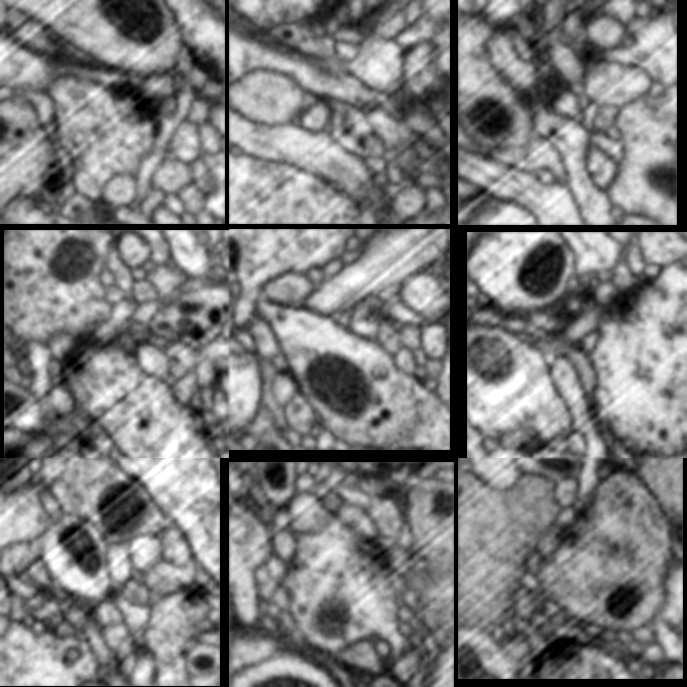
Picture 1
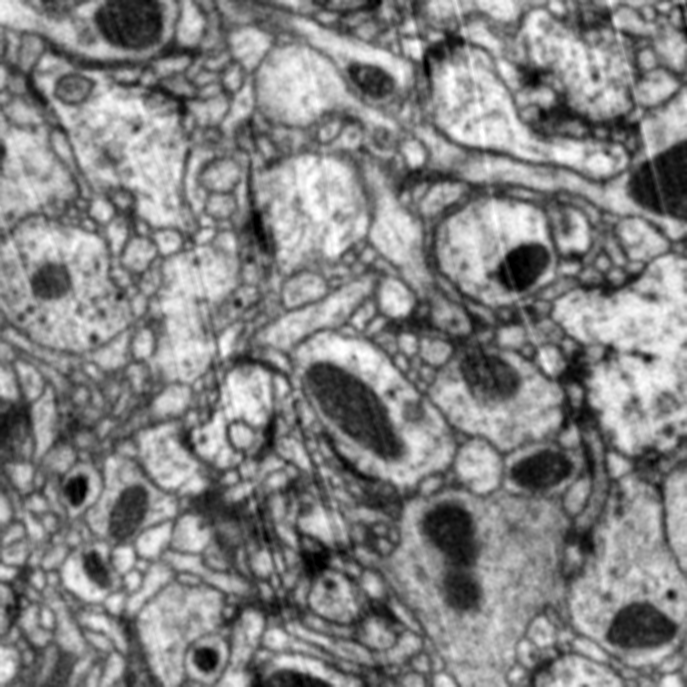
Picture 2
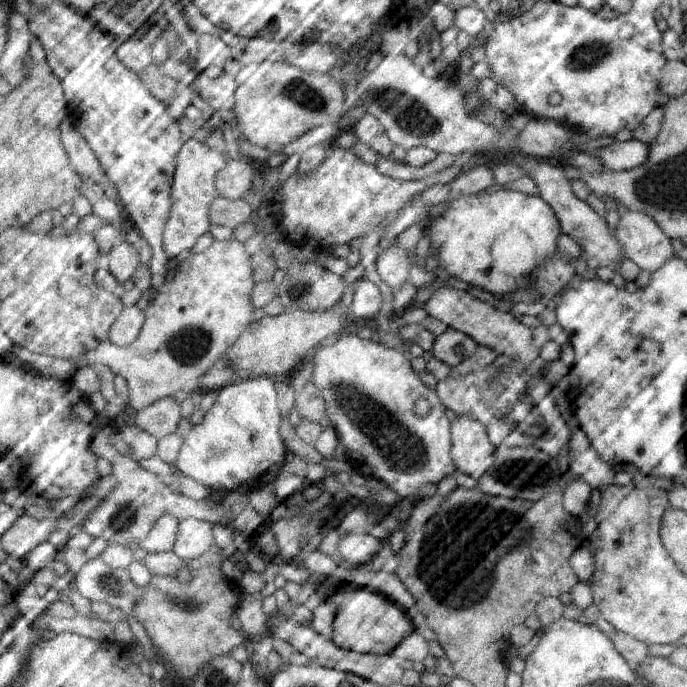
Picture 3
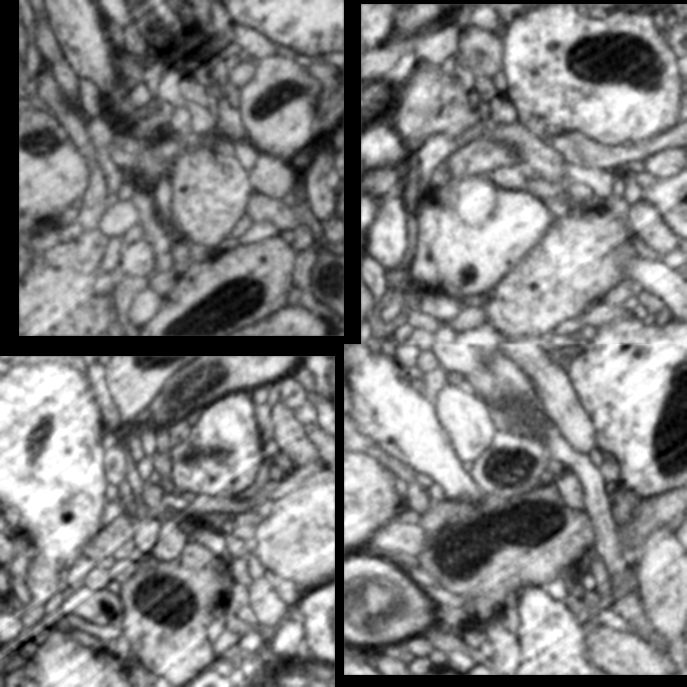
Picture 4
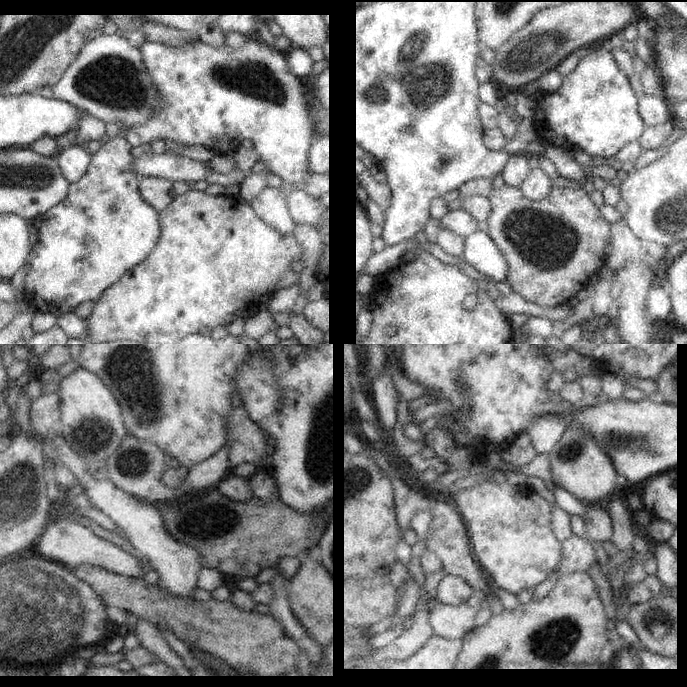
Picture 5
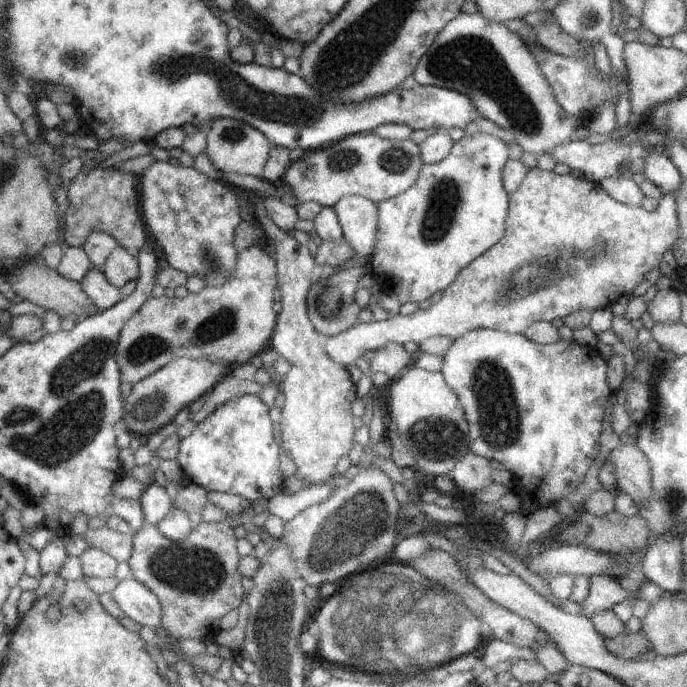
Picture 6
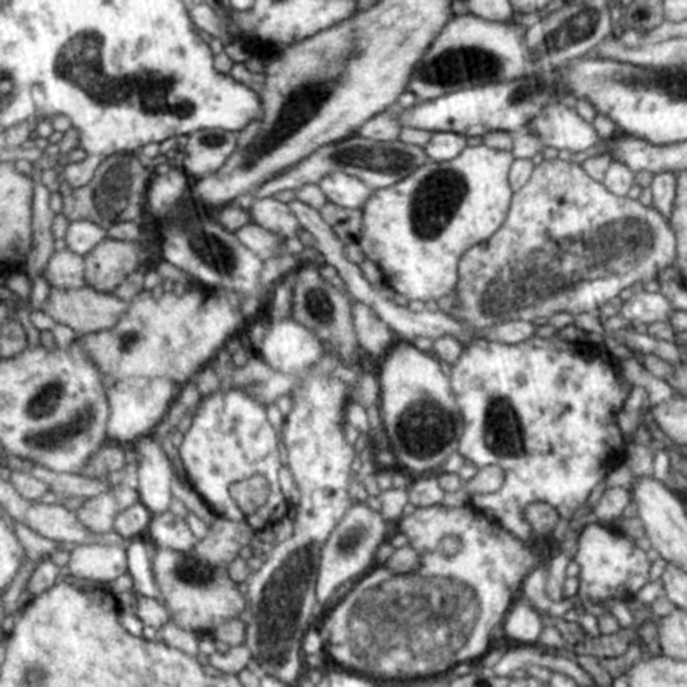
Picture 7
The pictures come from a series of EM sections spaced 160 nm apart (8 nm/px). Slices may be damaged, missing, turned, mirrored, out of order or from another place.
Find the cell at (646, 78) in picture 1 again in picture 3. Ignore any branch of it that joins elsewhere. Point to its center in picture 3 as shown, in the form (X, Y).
(676, 78)

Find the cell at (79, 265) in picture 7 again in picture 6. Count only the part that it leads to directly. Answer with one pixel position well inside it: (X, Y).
(96, 285)

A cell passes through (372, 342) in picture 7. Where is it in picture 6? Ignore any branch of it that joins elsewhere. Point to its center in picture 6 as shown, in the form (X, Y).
(393, 359)

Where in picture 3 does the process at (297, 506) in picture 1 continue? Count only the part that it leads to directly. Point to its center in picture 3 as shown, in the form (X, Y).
(362, 549)

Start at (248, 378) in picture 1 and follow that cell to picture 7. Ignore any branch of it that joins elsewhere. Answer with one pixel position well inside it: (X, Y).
(230, 440)

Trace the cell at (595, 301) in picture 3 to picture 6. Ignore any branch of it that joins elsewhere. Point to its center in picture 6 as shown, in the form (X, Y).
(686, 443)

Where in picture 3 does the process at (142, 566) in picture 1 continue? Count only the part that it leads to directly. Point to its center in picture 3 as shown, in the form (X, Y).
(163, 538)

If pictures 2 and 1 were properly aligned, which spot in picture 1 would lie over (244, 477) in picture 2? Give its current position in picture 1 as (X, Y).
(244, 493)

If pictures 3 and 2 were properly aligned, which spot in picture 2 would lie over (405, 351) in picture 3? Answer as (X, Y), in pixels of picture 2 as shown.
(391, 354)

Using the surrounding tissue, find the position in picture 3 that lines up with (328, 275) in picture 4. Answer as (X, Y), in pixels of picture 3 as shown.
(304, 287)

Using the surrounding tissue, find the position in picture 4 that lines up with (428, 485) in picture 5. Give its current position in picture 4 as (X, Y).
(114, 155)

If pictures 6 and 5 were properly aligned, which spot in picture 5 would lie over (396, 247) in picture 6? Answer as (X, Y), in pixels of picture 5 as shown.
(38, 261)

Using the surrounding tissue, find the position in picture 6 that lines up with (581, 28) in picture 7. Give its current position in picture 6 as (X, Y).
(572, 29)

